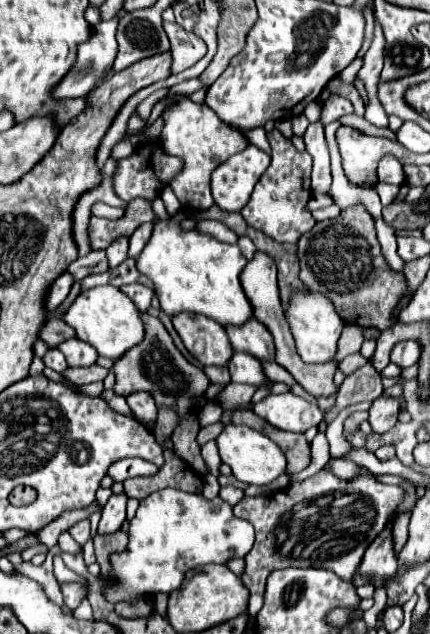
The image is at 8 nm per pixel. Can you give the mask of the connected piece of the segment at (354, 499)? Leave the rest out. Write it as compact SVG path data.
M323 467L317 475L295 481L285 489L263 497L243 497L235 507L235 515L255 527L255 545L245 555L243 583L249 587L249 613L255 617L263 607L267 575L287 567L321 567L331 569L343 579L351 579L359 567L367 545L383 531L391 513L405 499L403 487L379 483L367 467L359 467L359 475L345 481Z

